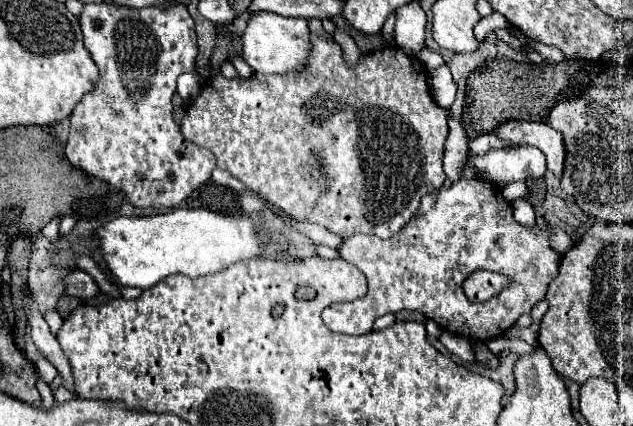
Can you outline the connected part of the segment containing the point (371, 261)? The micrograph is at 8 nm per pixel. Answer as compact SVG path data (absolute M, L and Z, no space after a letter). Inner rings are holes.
M462 178L450 188L440 188L422 198L420 210L414 218L392 238L382 240L378 236L354 234L344 240L338 248L340 258L358 266L358 270L368 280L368 294L360 300L346 304L332 304L322 312L324 324L336 334L366 334L372 324L382 314L396 314L400 310L416 310L434 320L442 330L466 336L470 340L492 340L506 334L514 322L532 310L536 302L546 294L548 282L558 276L560 254L550 246L550 230L540 226L522 226L512 216L510 202L504 200L500 188L484 178ZM474 270L490 270L510 276L512 284L504 288L498 296L486 302L470 302L462 290L462 282Z

